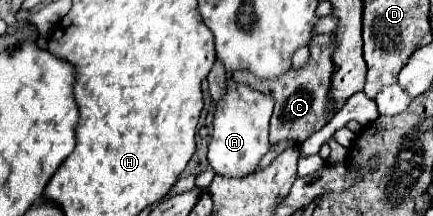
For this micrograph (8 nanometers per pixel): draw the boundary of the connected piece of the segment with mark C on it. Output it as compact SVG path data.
M318 34L312 44L310 44L310 62L302 70L290 70L282 78L274 82L262 82L256 76L250 76L250 72L236 72L232 78L236 82L246 82L250 88L270 94L274 100L274 114L270 120L270 142L292 142L292 144L302 144L306 138L326 126L334 110L330 108L330 84L334 76L334 48L336 48L336 36L334 34Z

